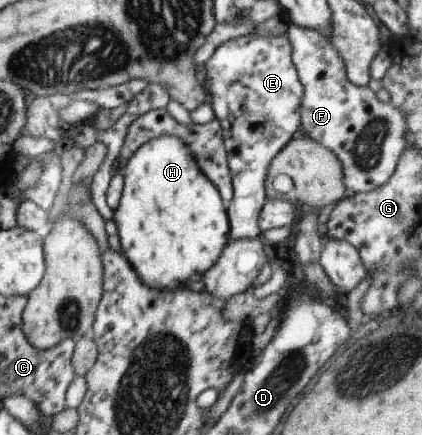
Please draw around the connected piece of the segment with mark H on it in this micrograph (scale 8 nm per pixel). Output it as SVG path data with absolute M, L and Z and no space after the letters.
M161 135L139 147L121 172L124 186L113 221L117 225L122 252L131 267L135 268L139 279L145 285L163 291L181 287L207 273L219 261L227 245L230 236L229 216L217 187L199 171L190 146L185 145L179 137Z

